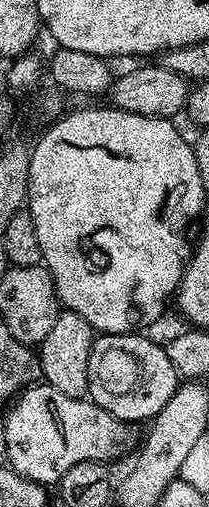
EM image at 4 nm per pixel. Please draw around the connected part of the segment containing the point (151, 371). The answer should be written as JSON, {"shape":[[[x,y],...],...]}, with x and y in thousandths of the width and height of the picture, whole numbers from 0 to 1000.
{"shape":[[[684,657],[478,659],[440,677],[431,718],[421,720],[416,783],[464,793],[507,813],[589,832],[703,834],[742,824],[794,789],[833,781],[852,759],[852,740],[813,702],[794,702],[770,677],[684,667]]]}

